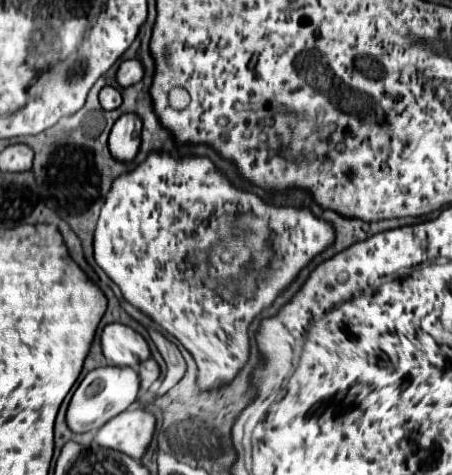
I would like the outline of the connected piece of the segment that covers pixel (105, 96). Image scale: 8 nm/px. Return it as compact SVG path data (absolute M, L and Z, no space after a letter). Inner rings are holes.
M103 87L99 93L99 101L107 111L117 109L121 105L121 93L115 87Z

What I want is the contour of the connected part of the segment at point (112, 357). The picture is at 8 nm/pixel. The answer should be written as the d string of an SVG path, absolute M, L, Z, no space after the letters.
M111 323L101 333L101 351L111 365L137 367L149 359L149 347L145 339L127 325Z

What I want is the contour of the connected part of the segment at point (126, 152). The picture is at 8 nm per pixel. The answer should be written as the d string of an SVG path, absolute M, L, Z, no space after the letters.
M137 113L121 115L109 135L109 149L119 161L131 161L141 143L141 119Z

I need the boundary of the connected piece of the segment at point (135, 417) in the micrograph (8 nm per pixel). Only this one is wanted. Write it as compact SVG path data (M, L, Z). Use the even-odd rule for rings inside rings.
M127 409L107 421L95 441L101 447L121 451L133 459L141 459L151 443L155 431L155 417L145 409Z

